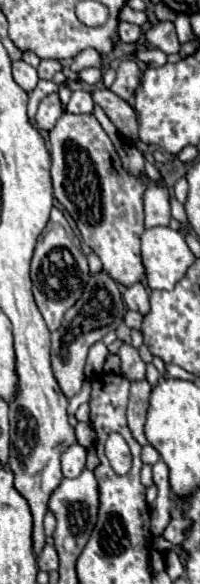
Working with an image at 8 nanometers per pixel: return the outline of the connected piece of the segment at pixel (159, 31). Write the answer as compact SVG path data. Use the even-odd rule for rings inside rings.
M166 21L166 23L152 25L150 29L144 31L144 37L146 37L146 41L148 41L152 47L164 51L166 55L180 51L180 41L178 41L174 23L168 23L168 21Z

